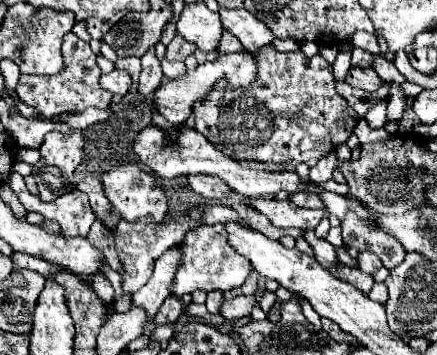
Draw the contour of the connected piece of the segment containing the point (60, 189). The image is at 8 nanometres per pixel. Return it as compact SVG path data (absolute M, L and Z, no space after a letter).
M53 130L45 134L45 140L39 146L41 160L33 166L33 178L43 202L51 202L75 188L71 184L71 176L83 158L83 146L85 136L81 130L73 130L71 134Z

